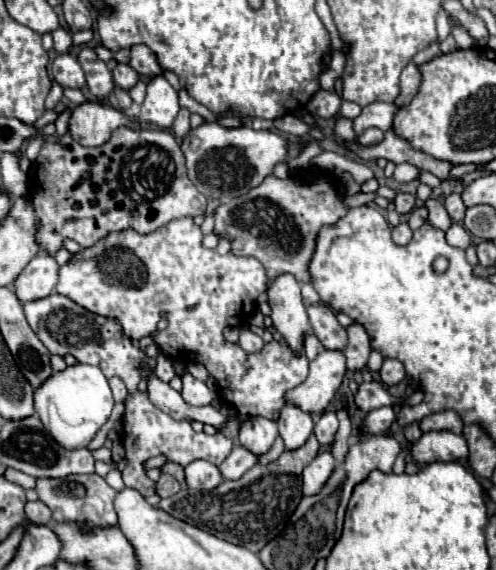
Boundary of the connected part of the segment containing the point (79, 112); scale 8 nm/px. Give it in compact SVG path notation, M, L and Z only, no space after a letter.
M84 102L74 108L68 132L78 140L82 146L102 146L110 140L116 128L132 128L142 130L140 122L130 120L122 110L112 108L104 102Z

